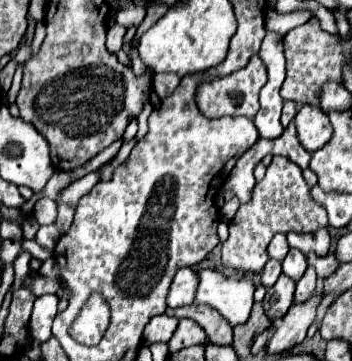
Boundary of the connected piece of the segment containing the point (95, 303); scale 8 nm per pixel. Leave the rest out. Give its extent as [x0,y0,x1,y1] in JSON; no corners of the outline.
[70,295,108,345]

